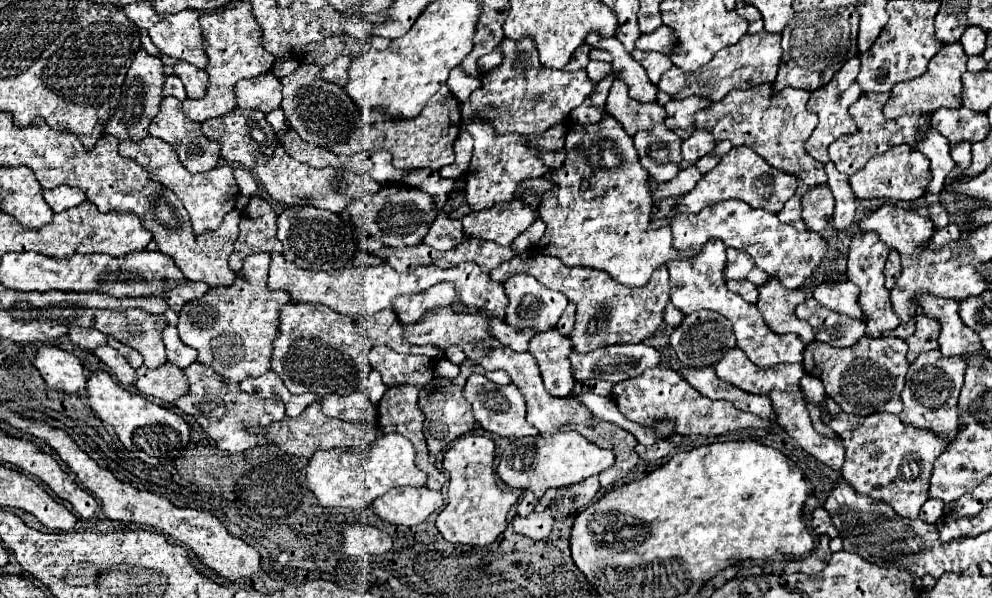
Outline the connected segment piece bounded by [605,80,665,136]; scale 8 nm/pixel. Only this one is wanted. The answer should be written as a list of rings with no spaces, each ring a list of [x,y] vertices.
[[[615,80],[605,110],[613,116],[629,136],[635,136],[639,130],[651,130],[655,124],[665,120],[665,108],[657,102],[637,102],[629,96],[629,88],[625,82]]]

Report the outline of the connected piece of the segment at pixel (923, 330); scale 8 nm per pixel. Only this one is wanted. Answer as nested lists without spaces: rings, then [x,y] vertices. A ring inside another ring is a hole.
[[[915,316],[917,320],[917,328],[915,328],[915,334],[907,340],[909,344],[909,352],[907,352],[907,360],[913,362],[921,352],[927,352],[927,350],[937,350],[939,344],[937,344],[937,338],[939,338],[939,324],[937,320],[929,320],[927,316]]]

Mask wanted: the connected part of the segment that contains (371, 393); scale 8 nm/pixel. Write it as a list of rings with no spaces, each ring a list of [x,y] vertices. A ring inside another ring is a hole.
[[[373,370],[369,372],[369,376],[365,378],[365,384],[361,388],[367,392],[367,396],[373,404],[377,404],[381,400],[381,396],[385,394],[385,390],[387,390],[387,386],[379,380],[379,374],[375,374]]]

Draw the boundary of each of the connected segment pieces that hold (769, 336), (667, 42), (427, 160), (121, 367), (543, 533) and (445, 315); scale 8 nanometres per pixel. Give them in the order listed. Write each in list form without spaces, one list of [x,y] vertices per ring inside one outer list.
[[[707,240],[705,246],[693,254],[693,256],[685,256],[685,258],[675,258],[667,262],[669,268],[669,284],[671,284],[671,304],[675,308],[679,308],[683,314],[701,310],[701,308],[709,308],[715,310],[719,314],[723,314],[725,318],[731,320],[735,336],[737,336],[737,348],[741,348],[749,360],[761,368],[769,368],[773,364],[785,364],[785,362],[801,362],[803,360],[803,350],[805,344],[801,344],[801,340],[797,340],[797,336],[793,334],[775,334],[763,320],[761,312],[757,312],[755,304],[749,304],[745,300],[741,300],[741,296],[737,296],[735,292],[727,290],[725,286],[725,244],[721,240]]]
[[[661,26],[657,28],[657,32],[653,34],[643,34],[637,44],[639,50],[655,50],[655,52],[669,52],[669,48],[673,48],[673,34],[669,32],[669,28]]]
[[[301,64],[293,74],[281,80],[283,84],[283,112],[289,120],[291,128],[307,142],[319,144],[321,148],[333,154],[357,154],[365,150],[373,152],[391,152],[393,166],[415,170],[415,168],[431,168],[441,170],[443,166],[455,160],[453,142],[457,132],[461,130],[461,114],[457,112],[457,102],[441,100],[441,96],[433,96],[431,104],[423,108],[421,116],[413,120],[405,120],[405,124],[389,124],[389,120],[381,120],[379,112],[371,112],[365,120],[361,110],[349,100],[347,92],[337,84],[325,84],[325,80],[317,80],[319,66]]]
[[[101,346],[101,348],[97,348],[97,352],[93,352],[93,354],[113,370],[115,378],[117,378],[123,386],[133,386],[133,384],[135,384],[137,372],[127,364],[127,360],[125,360],[117,350],[113,350],[113,348],[109,348],[109,346]]]
[[[533,512],[525,518],[521,518],[521,516],[513,518],[515,532],[521,536],[527,536],[527,538],[533,538],[533,540],[545,540],[551,532],[551,524],[553,524],[553,518],[549,512],[541,512],[541,514]]]
[[[437,308],[437,312],[429,312],[429,316],[425,320],[421,320],[421,324],[413,324],[413,326],[403,326],[405,338],[413,344],[419,346],[427,346],[427,344],[439,344],[441,350],[449,348],[449,346],[457,346],[461,348],[469,360],[473,360],[475,364],[483,366],[485,370],[505,370],[507,374],[511,374],[513,384],[517,384],[517,388],[521,390],[525,404],[527,404],[527,420],[531,426],[535,426],[539,430],[541,436],[551,436],[555,432],[559,432],[559,428],[563,424],[589,424],[591,420],[591,412],[577,400],[577,398],[553,398],[545,388],[543,388],[543,380],[539,376],[537,364],[533,360],[533,356],[529,352],[513,352],[511,348],[505,348],[501,344],[497,344],[497,340],[493,340],[487,332],[487,316],[481,314],[469,314],[469,312],[457,312],[455,308]]]

